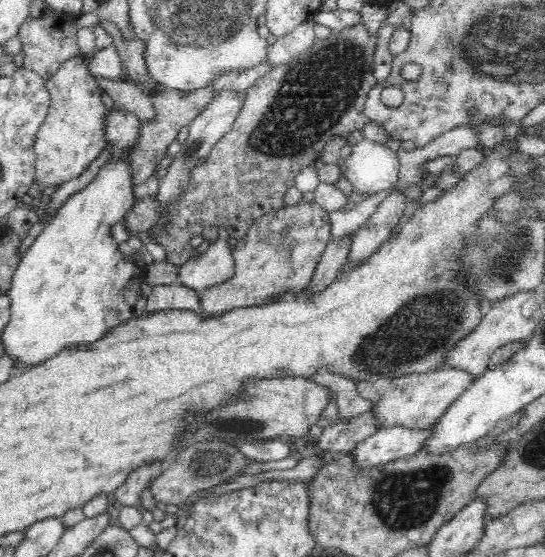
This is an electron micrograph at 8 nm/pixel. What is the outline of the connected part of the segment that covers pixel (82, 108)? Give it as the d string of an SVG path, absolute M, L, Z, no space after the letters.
M81 56L65 61L59 70L45 78L51 103L35 135L35 183L55 187L79 177L105 148L107 107L101 100L101 89L88 71Z

